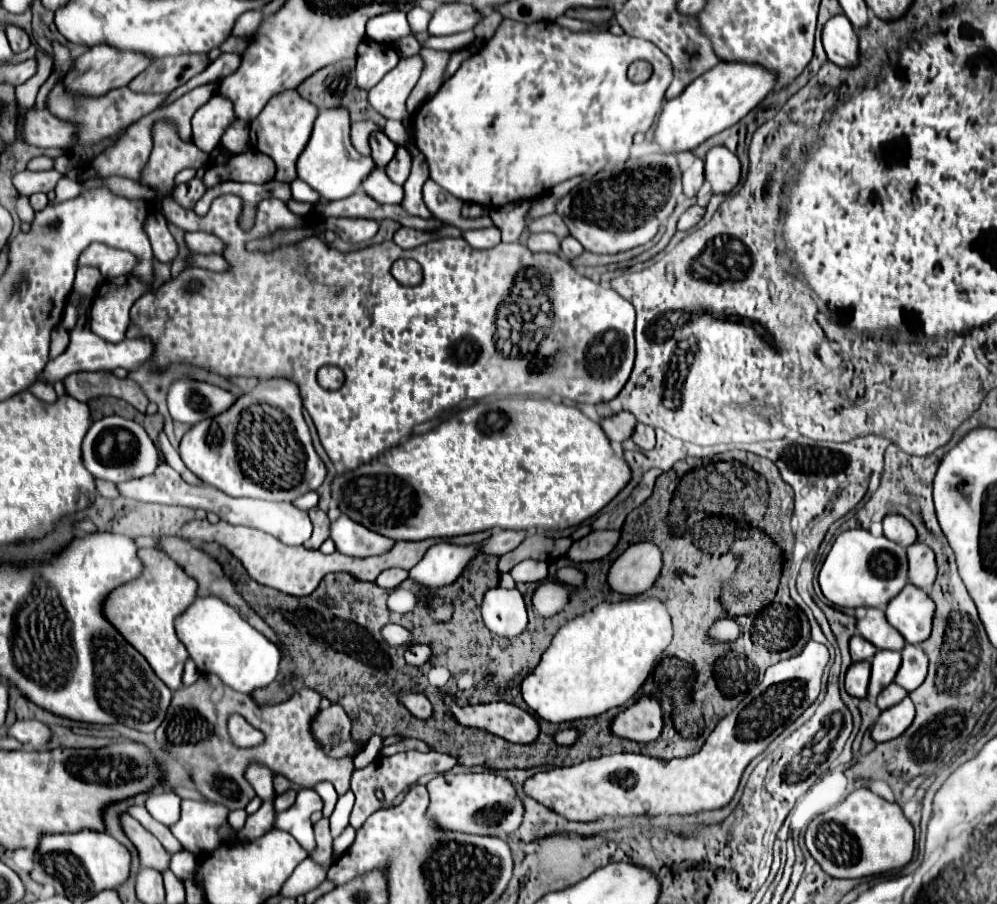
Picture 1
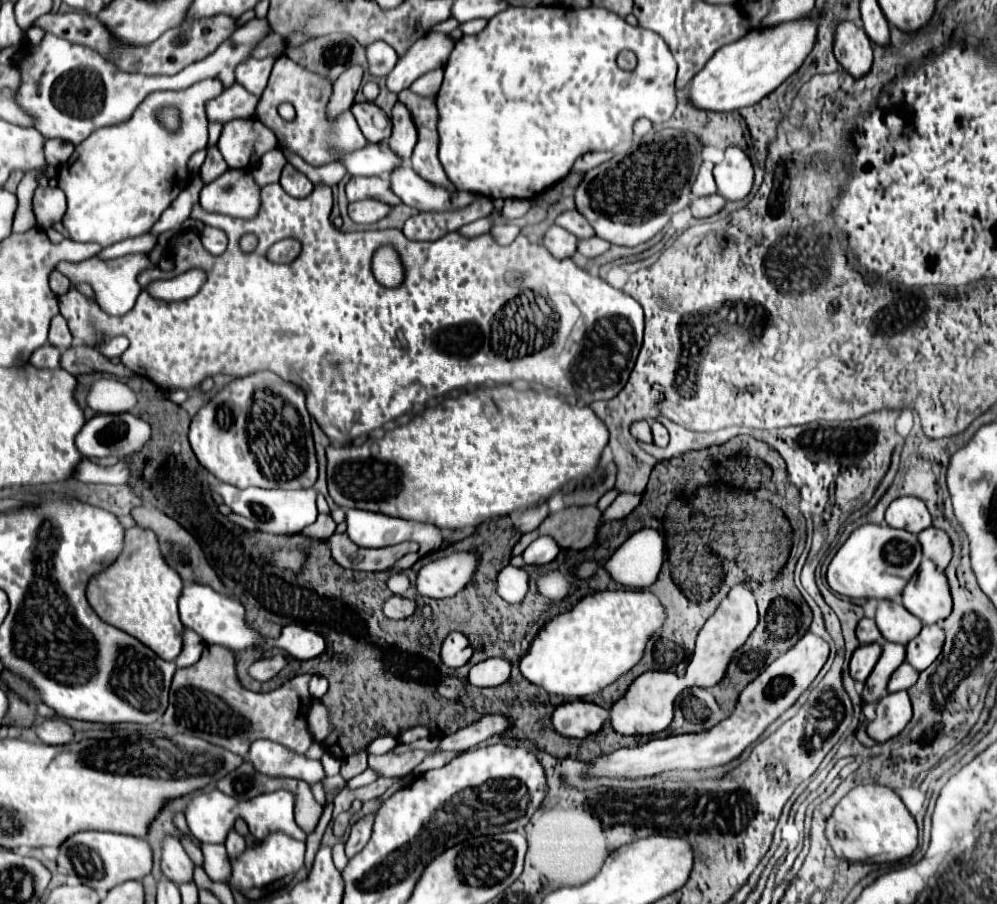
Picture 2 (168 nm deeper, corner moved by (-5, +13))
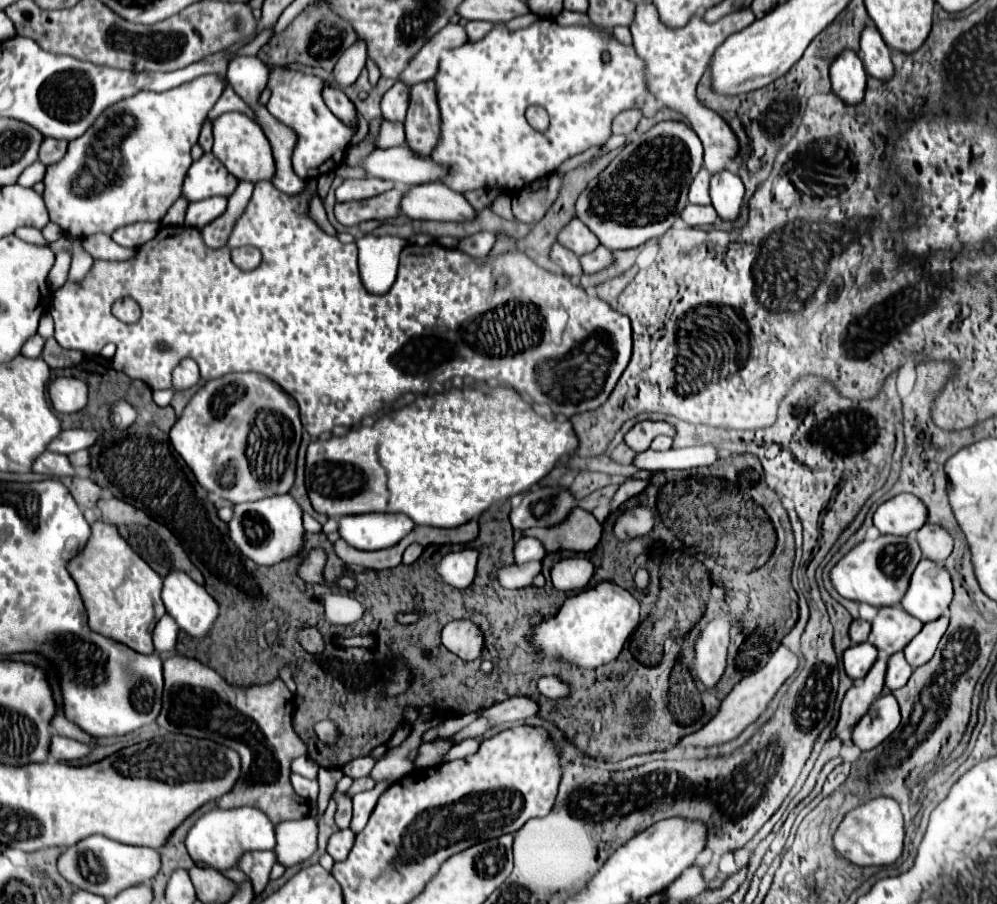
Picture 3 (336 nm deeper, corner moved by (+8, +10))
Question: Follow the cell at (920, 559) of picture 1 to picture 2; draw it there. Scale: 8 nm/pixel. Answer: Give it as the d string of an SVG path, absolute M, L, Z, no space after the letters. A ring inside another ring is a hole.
M935 526L925 528L919 534L919 542L923 546L923 556L937 562L937 570L945 570L951 556L953 556L953 544L945 530L939 530Z

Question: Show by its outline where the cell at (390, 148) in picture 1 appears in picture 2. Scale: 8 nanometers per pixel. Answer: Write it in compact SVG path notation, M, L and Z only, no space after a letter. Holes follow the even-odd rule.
M361 102L361 104L353 104L351 112L363 132L363 136L367 138L367 142L381 142L385 138L391 136L391 120L389 116L375 106L373 102Z

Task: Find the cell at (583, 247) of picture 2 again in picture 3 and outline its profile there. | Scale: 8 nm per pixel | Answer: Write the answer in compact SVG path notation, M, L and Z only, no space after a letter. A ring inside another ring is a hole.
M598 245L592 253L580 257L580 265L584 273L596 273L610 263L612 263L612 251L608 251L604 245Z

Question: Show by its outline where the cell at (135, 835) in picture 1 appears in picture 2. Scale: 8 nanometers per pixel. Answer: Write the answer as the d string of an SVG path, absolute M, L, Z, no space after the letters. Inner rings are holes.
M171 836L165 838L161 868L163 868L163 874L171 882L175 882L177 886L193 882L195 864L191 862L191 858L187 856L187 852L183 850L183 846L181 846L181 842L177 838L171 838Z

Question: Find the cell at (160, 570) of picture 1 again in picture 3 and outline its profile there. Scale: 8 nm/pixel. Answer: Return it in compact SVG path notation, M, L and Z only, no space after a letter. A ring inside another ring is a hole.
M102 521L92 523L92 537L86 549L68 563L68 571L82 595L92 631L116 639L144 655L154 653L152 631L156 620L166 613L160 599L163 579L150 569L146 561L142 561L138 553L132 551L114 525Z

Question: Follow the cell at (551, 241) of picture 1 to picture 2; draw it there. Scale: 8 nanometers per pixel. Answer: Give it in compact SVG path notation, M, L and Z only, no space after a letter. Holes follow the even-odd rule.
M551 226L543 238L545 248L555 256L555 258L571 258L577 250L577 238L569 234L567 230L561 230L559 226Z

